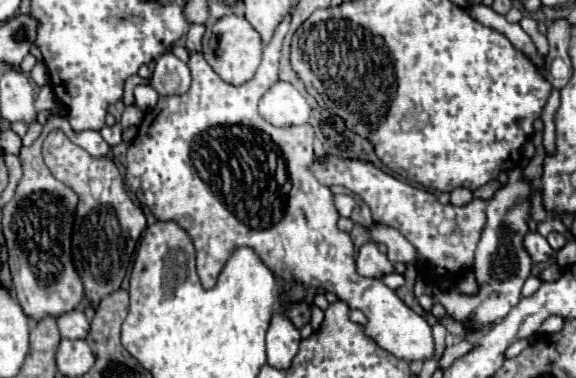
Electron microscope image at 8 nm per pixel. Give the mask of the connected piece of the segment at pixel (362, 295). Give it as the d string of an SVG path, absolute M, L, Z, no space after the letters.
M288 16L276 30L274 40L264 48L264 60L256 78L240 86L224 82L202 54L190 54L188 68L192 72L192 86L180 96L162 96L156 108L144 114L138 136L132 140L126 154L126 182L140 204L148 206L158 220L174 220L190 234L198 254L198 276L206 288L216 284L216 276L236 246L252 246L274 276L284 278L286 282L298 280L304 286L318 286L326 292L334 292L352 310L358 308L366 314L366 334L374 338L378 346L406 362L424 362L432 358L436 350L432 326L426 318L410 310L394 290L382 284L382 280L364 278L356 272L354 244L350 236L336 226L338 212L332 202L332 192L328 186L322 186L310 170L314 162L314 128L310 124L274 128L256 110L260 96L276 82L280 44L286 30Z

